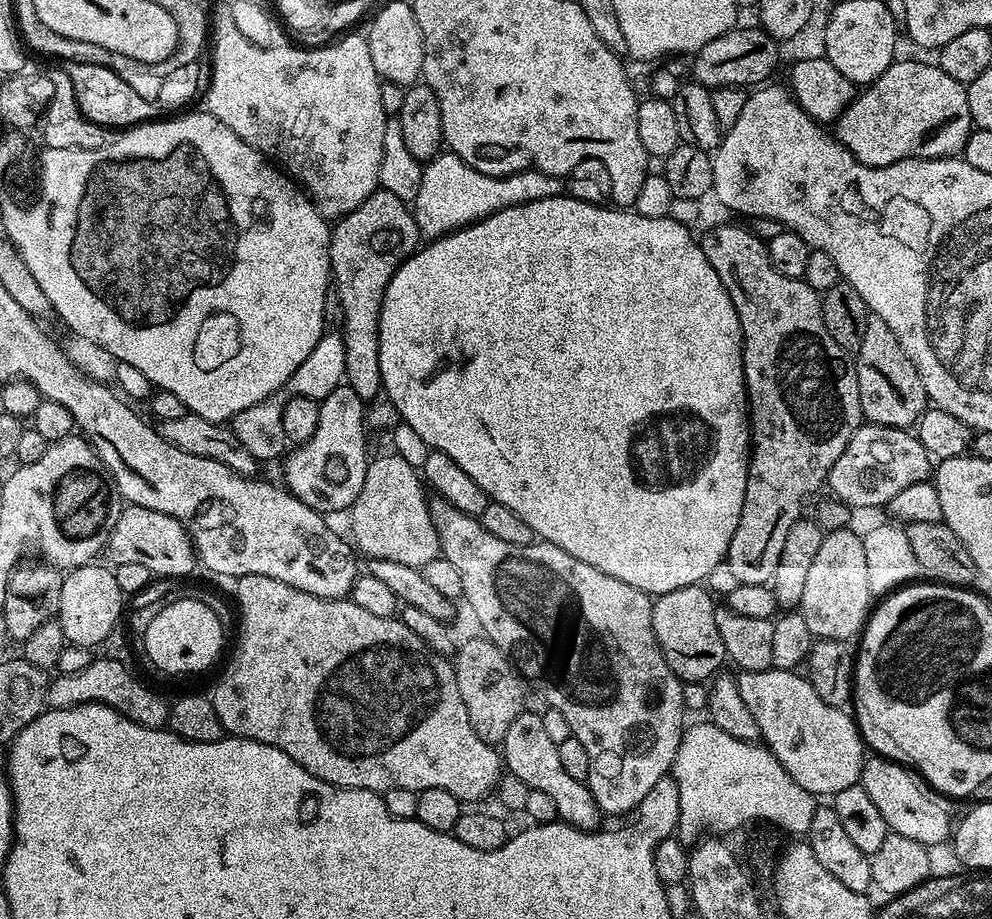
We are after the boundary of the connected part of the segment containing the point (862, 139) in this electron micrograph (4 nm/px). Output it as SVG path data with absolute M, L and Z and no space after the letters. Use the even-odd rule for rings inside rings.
M903 58L897 59L873 84L867 85L857 95L856 99L850 102L848 109L834 121L834 135L836 139L844 145L846 150L850 150L850 154L854 154L854 158L858 158L860 164L865 164L871 168L890 166L894 162L902 162L903 160L937 160L943 156L956 156L963 153L968 136L973 131L974 125L972 123L972 115L970 114L967 87L954 82L954 78L950 78L950 74L946 74L946 70L942 70L939 63L932 62L932 64L927 64L924 60L903 60Z

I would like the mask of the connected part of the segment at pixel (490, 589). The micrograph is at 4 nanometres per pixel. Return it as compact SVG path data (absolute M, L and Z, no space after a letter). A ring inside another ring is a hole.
M429 499L428 509L430 518L438 530L440 556L454 562L458 574L462 574L462 590L464 591L462 600L463 603L466 602L472 607L472 612L476 615L477 622L480 623L479 631L487 639L493 640L510 657L517 672L531 687L533 684L534 687L540 688L541 694L549 700L547 703L560 710L570 724L572 738L582 742L583 749L589 755L589 774L586 783L594 794L594 802L598 802L601 813L608 815L609 812L612 816L624 816L627 812L634 811L635 808L637 811L643 805L646 794L650 794L650 789L669 775L680 745L680 737L684 735L686 727L686 719L684 720L686 709L682 702L684 684L676 677L674 670L670 670L658 646L658 638L654 634L652 625L652 600L649 593L638 590L618 578L610 578L610 574L602 574L602 570L590 566L590 562L582 562L574 558L574 554L566 554L566 550L553 544L533 542L526 546L510 546L510 542L501 542L499 538L494 538L494 534L490 534L490 530L486 530L486 526L480 524L477 517L462 514L462 510L454 510L454 506L450 506L450 502L445 500Z

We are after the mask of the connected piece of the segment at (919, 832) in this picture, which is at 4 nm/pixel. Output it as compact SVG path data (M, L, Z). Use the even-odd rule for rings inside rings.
M872 754L865 759L859 784L866 790L866 794L870 794L870 799L874 801L874 806L878 806L882 818L886 818L891 831L906 834L906 838L914 838L914 842L929 846L940 844L943 840L945 843L951 837L954 820L948 817L947 810L935 800L937 797L925 787L913 769Z

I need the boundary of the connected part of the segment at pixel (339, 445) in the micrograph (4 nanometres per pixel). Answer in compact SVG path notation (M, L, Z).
M343 384L331 391L319 405L314 437L285 457L284 484L300 501L322 514L347 511L357 500L368 469L366 402L352 387Z

